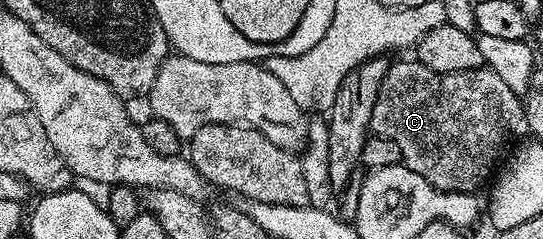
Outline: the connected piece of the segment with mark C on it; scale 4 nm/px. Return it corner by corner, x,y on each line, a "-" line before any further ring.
415,59
389,64
388,74
380,88
378,103
372,116
377,137
390,139
398,147
400,160
410,171
422,175
443,193
475,194
476,188
493,176
496,160
511,133
525,128
524,105
521,94
510,91
502,75
487,67
463,69
453,73
435,73

